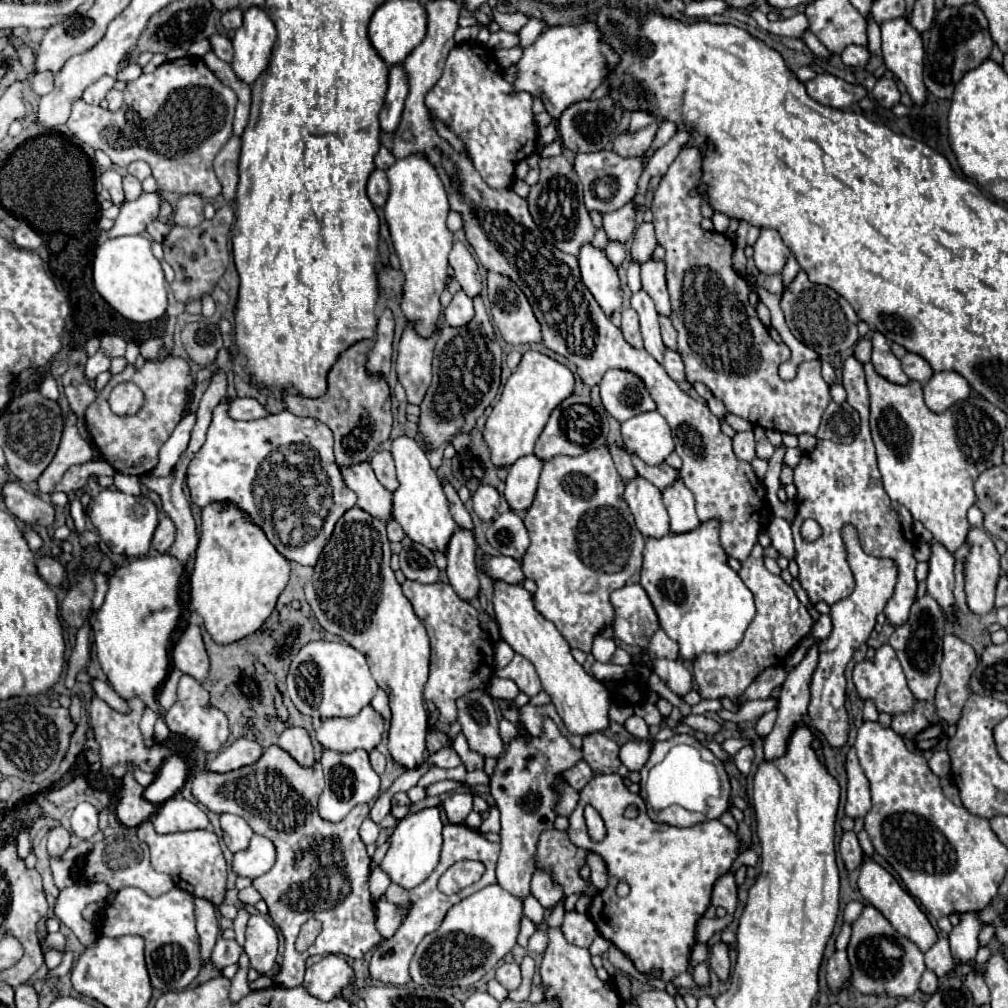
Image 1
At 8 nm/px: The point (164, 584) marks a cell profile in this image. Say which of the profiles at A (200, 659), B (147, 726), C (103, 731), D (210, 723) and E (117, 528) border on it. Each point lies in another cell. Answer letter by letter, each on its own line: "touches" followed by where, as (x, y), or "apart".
A: touches (169, 656)
B: touches (154, 724)
C: touches (138, 699)
D: touches (167, 725)
E: touches (139, 557)

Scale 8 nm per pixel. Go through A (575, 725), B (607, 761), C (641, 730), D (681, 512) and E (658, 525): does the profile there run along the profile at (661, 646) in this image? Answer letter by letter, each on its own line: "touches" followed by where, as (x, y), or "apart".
A: apart
B: apart
C: apart
D: apart
E: apart

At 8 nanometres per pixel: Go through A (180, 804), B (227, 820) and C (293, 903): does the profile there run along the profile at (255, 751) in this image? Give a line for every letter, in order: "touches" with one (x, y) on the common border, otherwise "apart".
A: apart
B: apart
C: touches (238, 768)

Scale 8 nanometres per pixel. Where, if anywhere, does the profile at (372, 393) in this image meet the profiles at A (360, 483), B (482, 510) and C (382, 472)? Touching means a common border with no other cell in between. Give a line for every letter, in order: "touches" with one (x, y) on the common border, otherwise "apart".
A: touches (354, 462)
B: apart
C: touches (373, 453)

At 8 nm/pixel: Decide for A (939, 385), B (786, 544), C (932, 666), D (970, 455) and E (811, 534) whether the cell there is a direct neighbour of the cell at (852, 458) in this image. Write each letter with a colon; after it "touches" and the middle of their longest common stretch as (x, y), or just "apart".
A: apart
B: touches (793, 541)
C: touches (908, 613)
D: touches (875, 451)
E: touches (819, 526)

